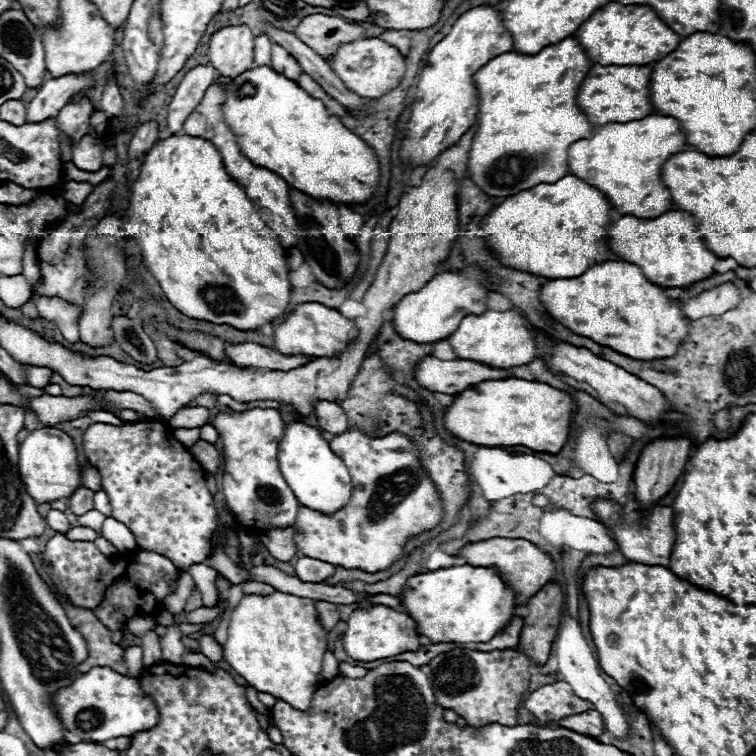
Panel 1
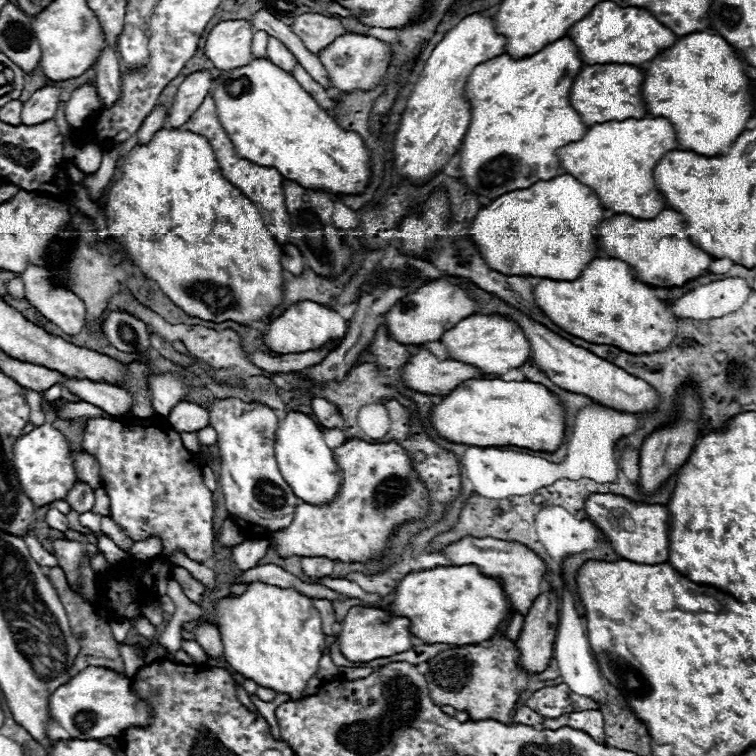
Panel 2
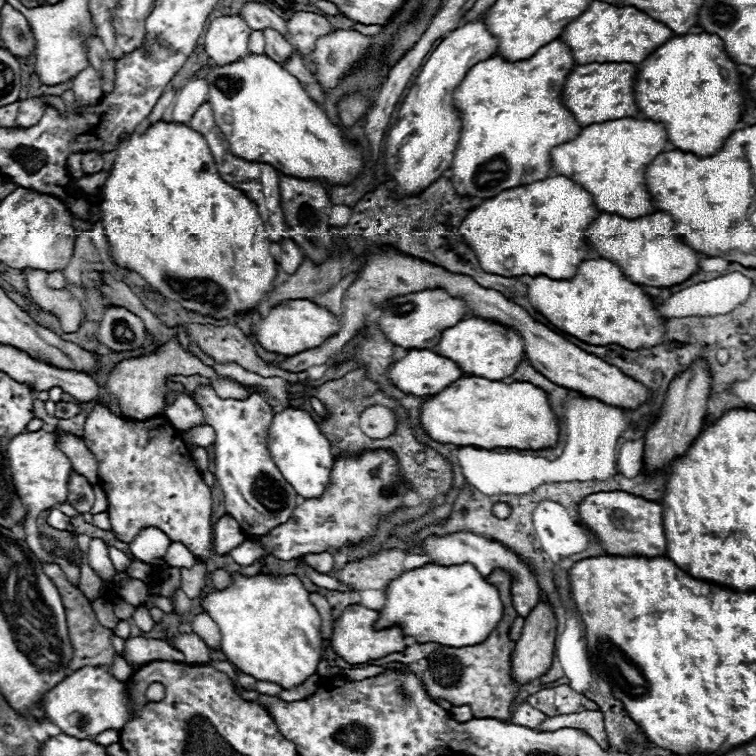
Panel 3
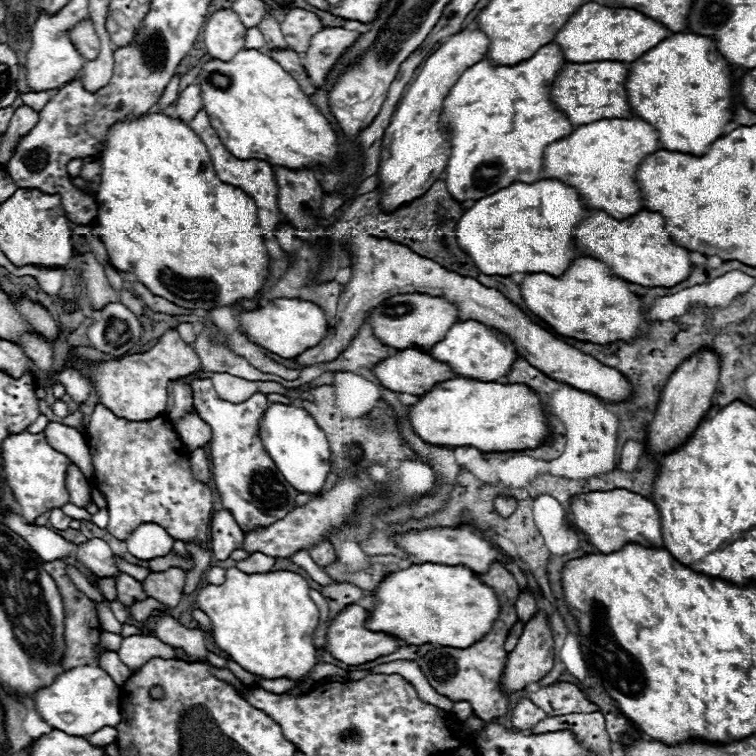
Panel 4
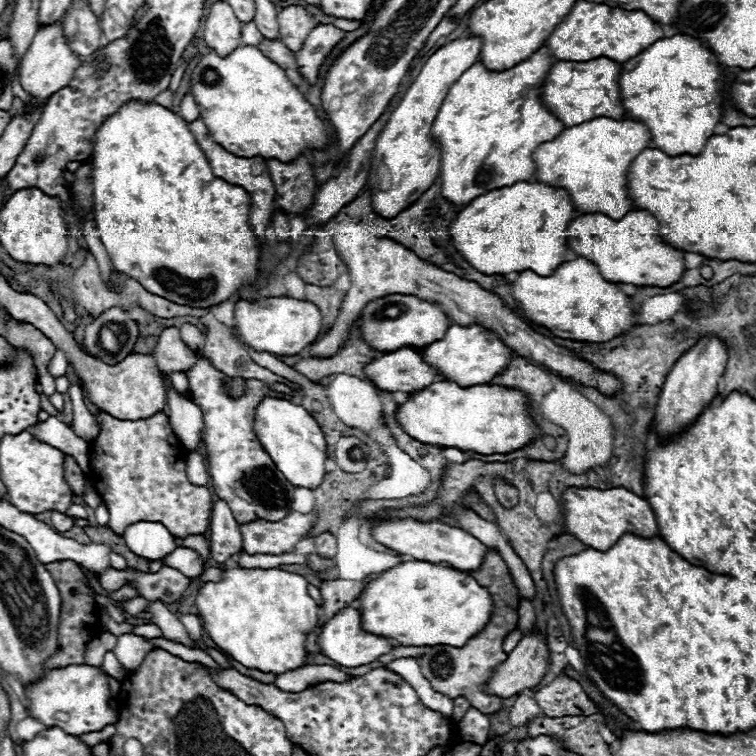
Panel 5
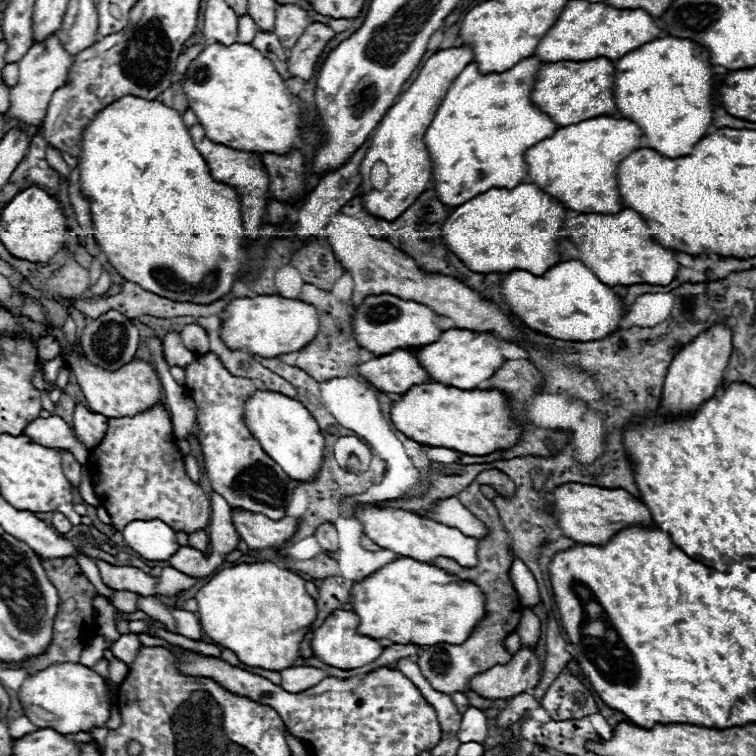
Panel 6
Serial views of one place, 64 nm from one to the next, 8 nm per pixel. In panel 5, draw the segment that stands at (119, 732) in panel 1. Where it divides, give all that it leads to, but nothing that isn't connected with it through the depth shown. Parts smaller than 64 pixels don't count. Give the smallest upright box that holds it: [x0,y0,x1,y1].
[26,664,118,736]

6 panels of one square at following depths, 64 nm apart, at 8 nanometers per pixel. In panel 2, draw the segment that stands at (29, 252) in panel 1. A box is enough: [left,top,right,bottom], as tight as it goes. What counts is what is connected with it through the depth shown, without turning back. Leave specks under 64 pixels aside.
[20,264,84,336]

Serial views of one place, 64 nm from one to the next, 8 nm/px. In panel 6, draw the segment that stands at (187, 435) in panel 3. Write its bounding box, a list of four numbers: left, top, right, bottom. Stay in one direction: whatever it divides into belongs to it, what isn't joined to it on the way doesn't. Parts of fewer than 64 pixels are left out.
[150,338,198,440]

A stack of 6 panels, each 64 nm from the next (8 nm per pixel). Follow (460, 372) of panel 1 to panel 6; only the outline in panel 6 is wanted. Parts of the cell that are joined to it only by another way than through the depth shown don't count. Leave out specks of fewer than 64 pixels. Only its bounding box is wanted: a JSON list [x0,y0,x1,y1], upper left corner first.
[358,350,432,394]

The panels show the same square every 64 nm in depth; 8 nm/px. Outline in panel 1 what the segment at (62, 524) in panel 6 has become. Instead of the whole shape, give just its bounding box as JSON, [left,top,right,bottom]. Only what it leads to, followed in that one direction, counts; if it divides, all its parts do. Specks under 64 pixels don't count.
[46,510,70,534]

